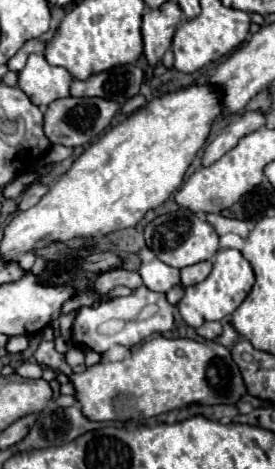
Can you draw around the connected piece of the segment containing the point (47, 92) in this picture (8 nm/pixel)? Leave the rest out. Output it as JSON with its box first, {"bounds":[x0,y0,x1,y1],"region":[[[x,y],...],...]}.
{"bounds":[18,55,72,107],"region":[[[30,55],[26,67],[18,73],[18,87],[38,107],[48,107],[52,101],[68,97],[72,75],[62,67],[52,67],[44,55]]]}

